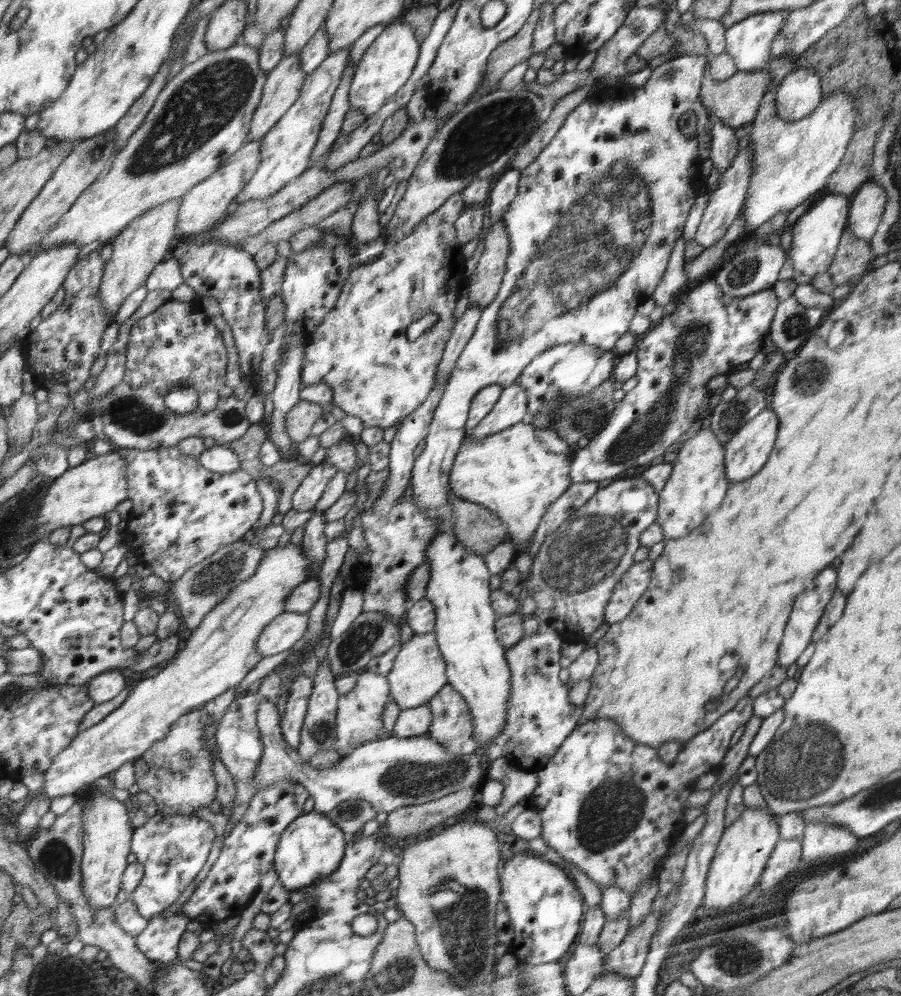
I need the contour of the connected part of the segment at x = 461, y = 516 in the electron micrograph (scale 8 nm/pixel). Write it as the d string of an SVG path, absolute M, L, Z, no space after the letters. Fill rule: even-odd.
M453 492L448 493L448 500L452 505L455 534L468 551L483 556L504 540L506 528L495 511Z

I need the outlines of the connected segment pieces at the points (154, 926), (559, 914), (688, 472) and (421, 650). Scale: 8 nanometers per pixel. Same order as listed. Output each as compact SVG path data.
M180 911L149 918L146 928L135 936L138 950L151 961L167 963L176 959L180 939L189 921Z
M517 854L503 866L501 899L506 905L514 929L509 951L518 962L526 964L550 963L568 952L580 928L582 892L568 880L557 865L534 858L536 855Z
M698 429L678 451L671 475L659 491L658 523L663 527L664 541L684 538L698 528L719 506L728 490L724 476L724 446L716 439L712 429Z
M432 630L426 634L416 634L402 644L386 679L391 683L392 698L401 709L426 705L447 684L447 662L439 650L435 632Z

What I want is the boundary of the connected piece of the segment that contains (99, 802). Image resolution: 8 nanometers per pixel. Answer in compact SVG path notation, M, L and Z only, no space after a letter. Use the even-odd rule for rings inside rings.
M111 792L94 793L86 802L84 811L85 855L83 858L83 884L95 909L116 907L118 894L123 889L128 856L133 852L135 827L131 825L128 805L120 802Z

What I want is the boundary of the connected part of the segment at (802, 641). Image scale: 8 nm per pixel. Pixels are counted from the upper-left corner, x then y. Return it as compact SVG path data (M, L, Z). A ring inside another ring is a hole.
M830 567L812 582L812 586L808 586L808 590L804 590L804 594L800 594L800 602L796 602L796 610L792 610L792 622L788 622L788 630L784 632L783 644L779 648L780 667L788 668L796 663L811 643L814 629L836 590L837 570Z

